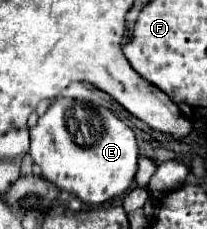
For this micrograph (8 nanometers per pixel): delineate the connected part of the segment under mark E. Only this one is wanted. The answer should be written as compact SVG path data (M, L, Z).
M57 99L45 115L41 115L31 131L31 157L41 167L41 175L55 183L61 191L67 191L75 197L79 197L85 205L101 205L121 193L125 193L135 177L137 171L137 159L139 159L139 147L133 131L109 109L95 107L87 101L77 99Z

